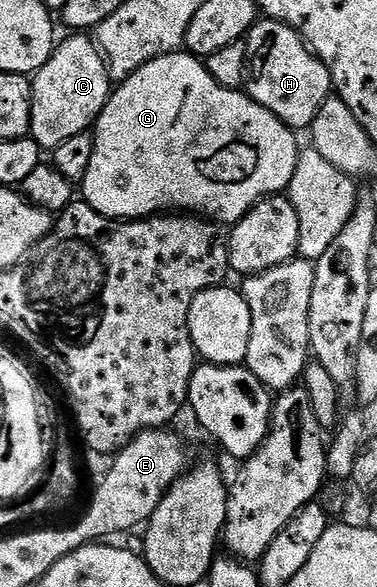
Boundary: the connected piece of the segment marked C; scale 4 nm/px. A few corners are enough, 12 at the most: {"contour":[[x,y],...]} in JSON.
{"contour":[[70,35],[32,80],[30,137],[55,150],[112,92],[91,36]]}

